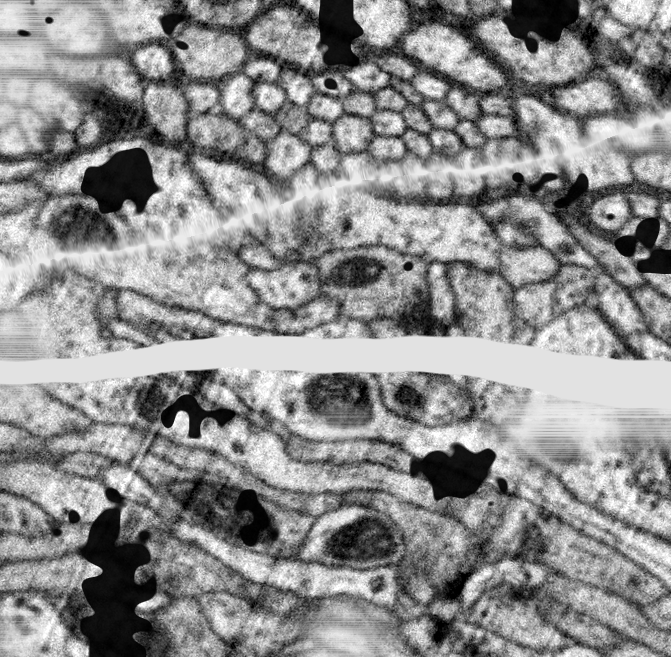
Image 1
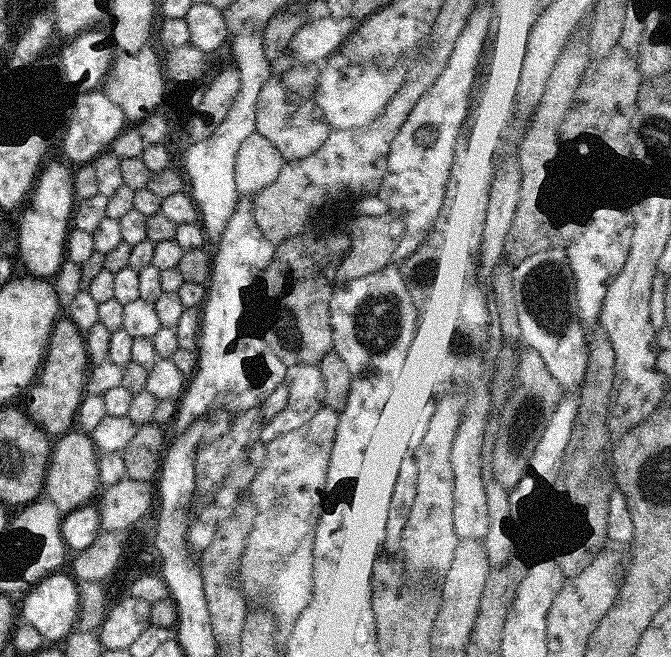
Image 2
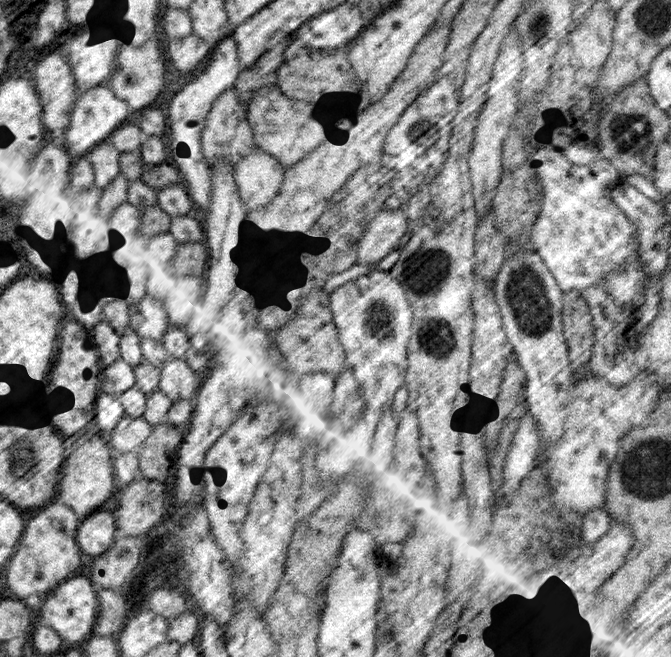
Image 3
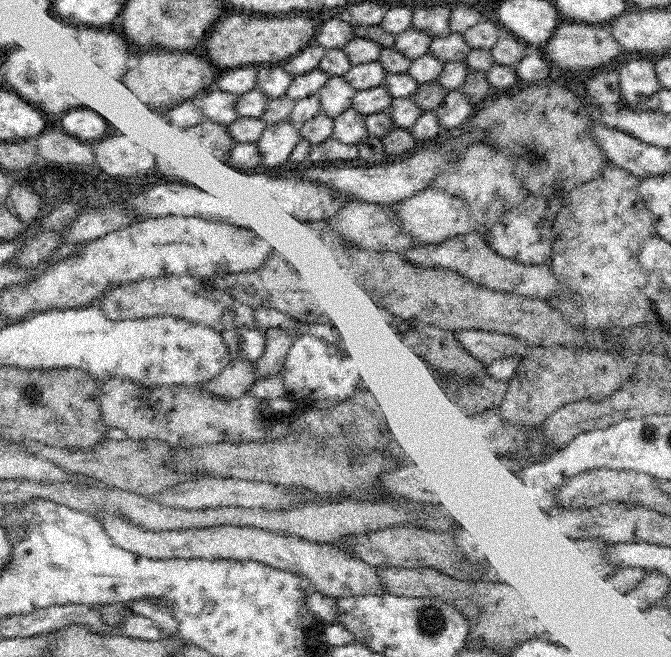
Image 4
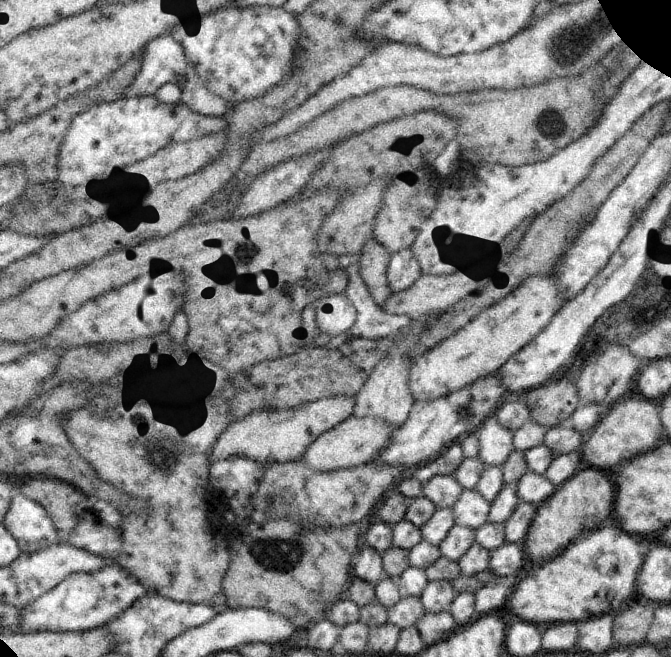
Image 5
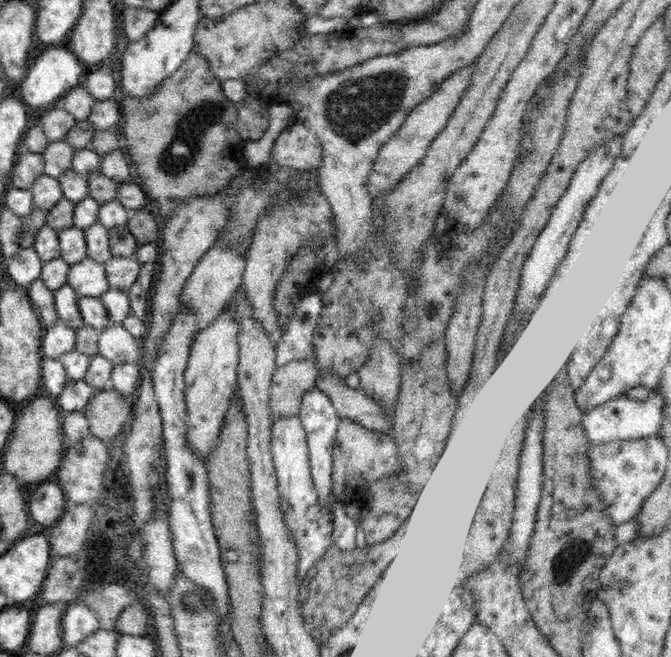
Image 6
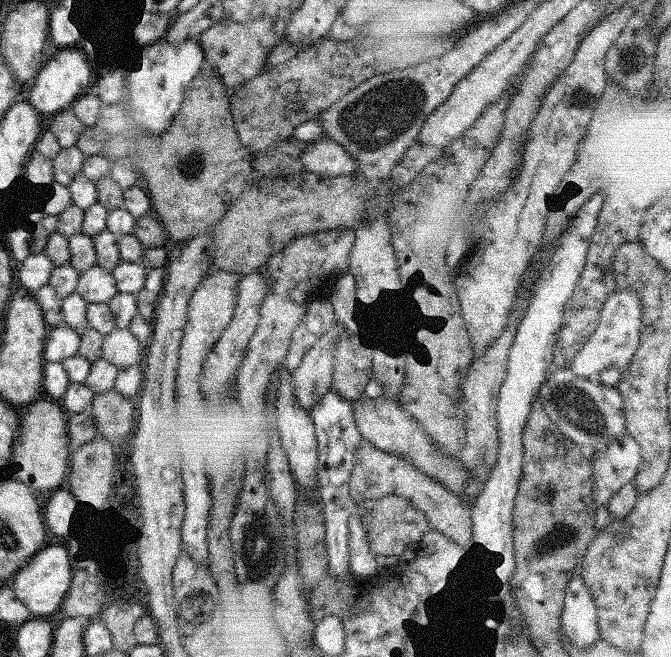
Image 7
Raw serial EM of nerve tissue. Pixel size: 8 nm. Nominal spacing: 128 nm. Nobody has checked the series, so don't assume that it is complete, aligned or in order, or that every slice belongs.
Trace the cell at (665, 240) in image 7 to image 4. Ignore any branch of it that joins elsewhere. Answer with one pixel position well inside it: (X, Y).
(539, 656)

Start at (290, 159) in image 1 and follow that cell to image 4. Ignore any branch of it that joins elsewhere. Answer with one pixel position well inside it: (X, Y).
(278, 141)

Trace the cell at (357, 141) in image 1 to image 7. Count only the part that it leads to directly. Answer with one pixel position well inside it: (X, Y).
(96, 286)

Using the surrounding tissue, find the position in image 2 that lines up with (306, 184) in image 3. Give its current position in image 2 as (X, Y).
(300, 185)

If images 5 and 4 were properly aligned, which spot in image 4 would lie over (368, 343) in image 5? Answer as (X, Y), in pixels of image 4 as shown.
(304, 310)

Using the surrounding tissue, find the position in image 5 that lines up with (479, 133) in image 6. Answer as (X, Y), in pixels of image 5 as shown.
(91, 346)

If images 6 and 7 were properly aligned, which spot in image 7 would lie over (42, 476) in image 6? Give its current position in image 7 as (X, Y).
(60, 487)

